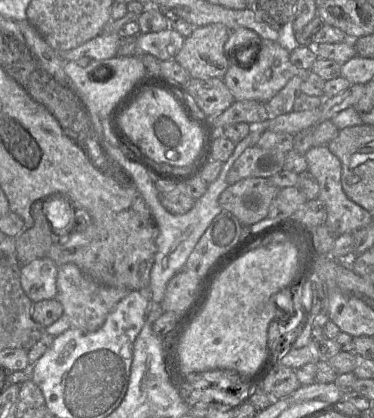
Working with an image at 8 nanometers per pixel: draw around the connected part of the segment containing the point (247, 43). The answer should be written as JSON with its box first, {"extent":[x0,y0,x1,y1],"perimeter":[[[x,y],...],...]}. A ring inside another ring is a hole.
{"extent":[225,28,263,67],"perimeter":[[[237,28],[230,30],[229,38],[225,44],[225,53],[230,64],[230,54],[233,54],[237,65],[243,67],[244,64],[249,64],[253,61],[257,62],[257,56],[263,40],[257,33],[247,28]],[[236,51],[241,51],[237,58]]]}

